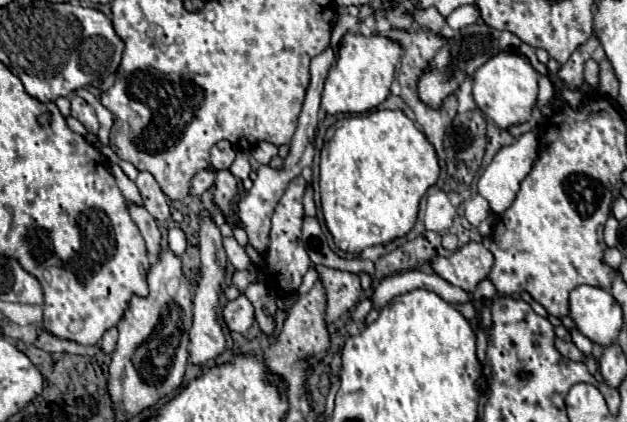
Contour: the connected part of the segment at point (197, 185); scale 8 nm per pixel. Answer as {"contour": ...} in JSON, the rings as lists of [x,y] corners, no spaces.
{"contour":[[[213,168],[201,170],[193,178],[193,182],[191,182],[191,194],[203,194],[203,192],[207,192],[213,186],[213,182],[215,182],[215,170]]]}

